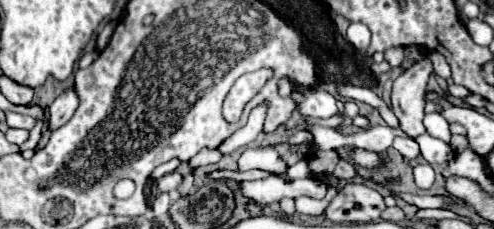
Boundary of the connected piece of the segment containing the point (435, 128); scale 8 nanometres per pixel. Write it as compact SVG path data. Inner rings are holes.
M426 114L424 126L426 126L426 130L428 130L430 136L450 142L450 128L448 128L448 122L446 122L446 118L440 118L440 114Z

